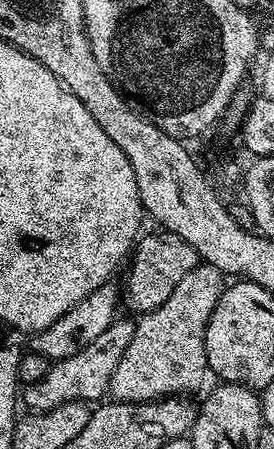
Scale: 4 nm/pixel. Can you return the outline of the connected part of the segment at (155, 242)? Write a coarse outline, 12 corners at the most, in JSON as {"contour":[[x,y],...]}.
{"contour":[[172,232],[138,237],[121,300],[157,310],[201,263]]}

